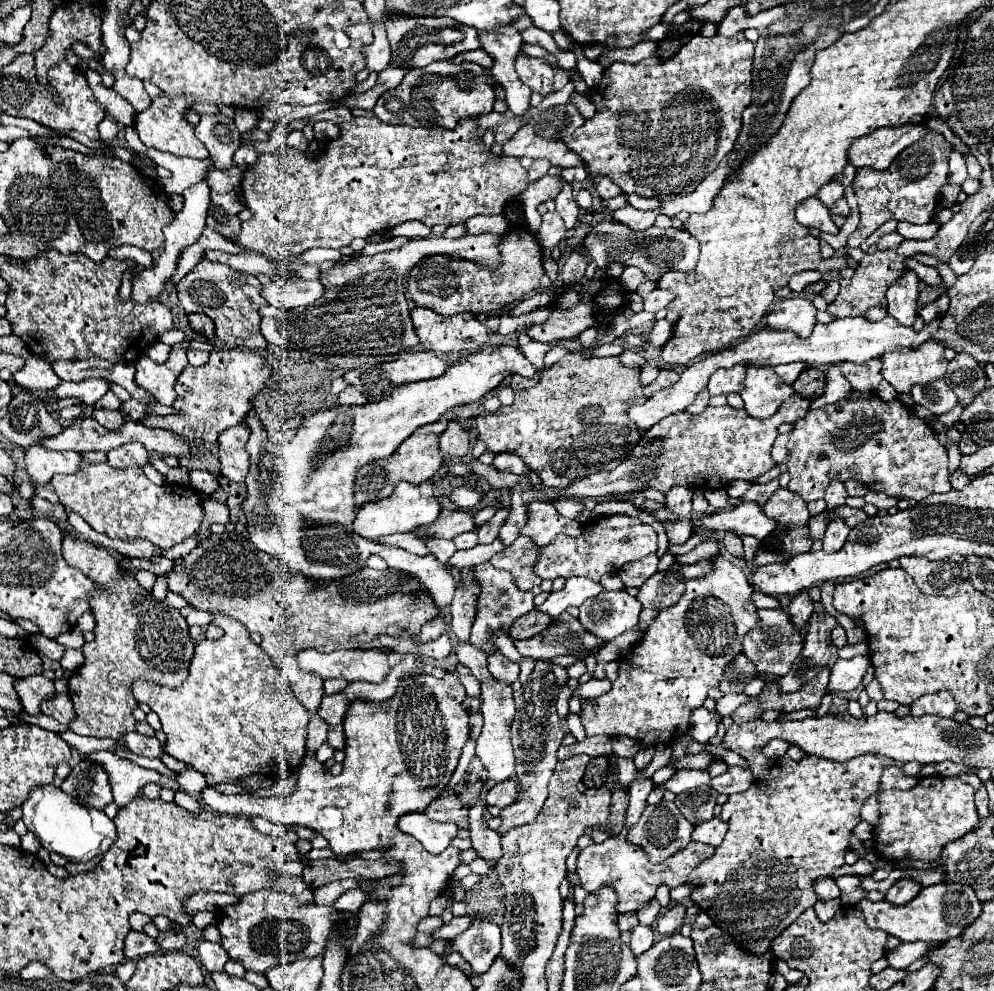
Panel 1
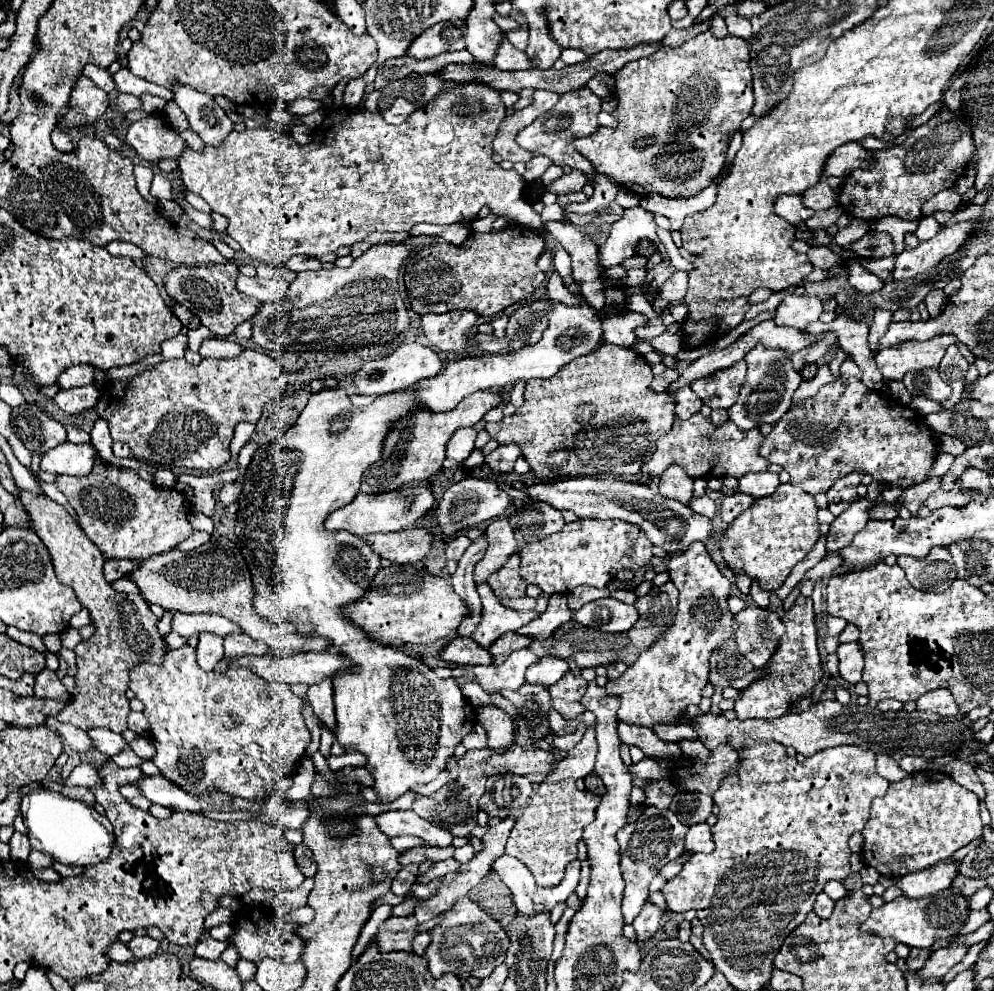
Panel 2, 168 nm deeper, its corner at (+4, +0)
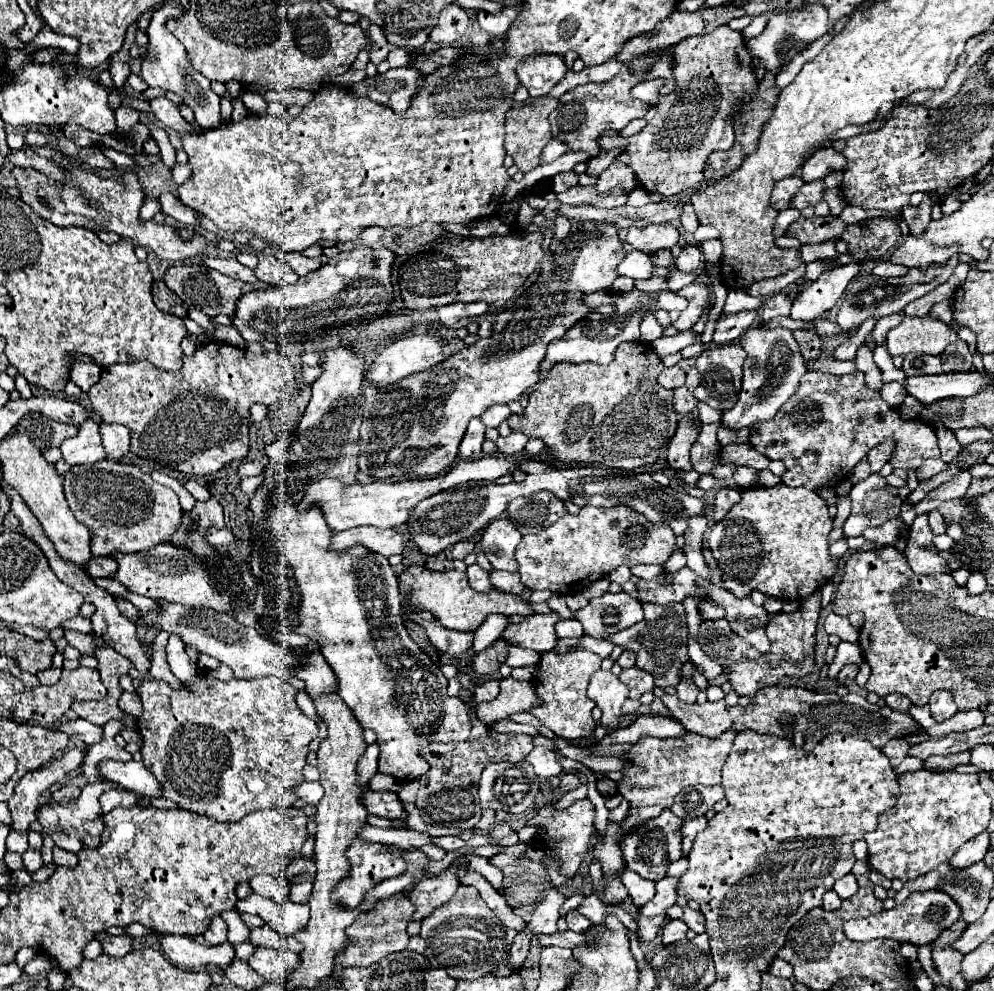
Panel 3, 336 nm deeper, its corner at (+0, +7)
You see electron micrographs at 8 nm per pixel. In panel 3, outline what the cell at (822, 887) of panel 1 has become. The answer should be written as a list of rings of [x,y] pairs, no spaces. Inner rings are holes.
[[[846,874],[844,878],[840,878],[840,880],[834,884],[834,892],[836,892],[842,900],[854,896],[854,894],[858,892],[858,882],[856,882],[854,874]]]

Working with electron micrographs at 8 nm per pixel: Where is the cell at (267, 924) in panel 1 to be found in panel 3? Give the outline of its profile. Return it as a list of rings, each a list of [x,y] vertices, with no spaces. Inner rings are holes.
[[[262,926],[262,928],[254,928],[250,932],[250,942],[254,946],[266,946],[266,948],[284,948],[284,950],[292,950],[296,954],[302,952],[302,944],[294,938],[294,936],[282,936],[278,934],[274,928],[270,926]]]

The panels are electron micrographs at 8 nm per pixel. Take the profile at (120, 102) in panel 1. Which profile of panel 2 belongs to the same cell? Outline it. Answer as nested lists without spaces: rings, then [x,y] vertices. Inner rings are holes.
[[[118,93],[116,101],[118,101],[118,109],[120,109],[122,113],[130,113],[130,111],[134,111],[134,109],[140,109],[140,99],[134,97],[134,95]]]

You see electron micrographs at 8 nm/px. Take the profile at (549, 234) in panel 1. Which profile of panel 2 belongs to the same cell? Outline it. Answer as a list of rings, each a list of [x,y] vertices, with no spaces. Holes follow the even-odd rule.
[[[598,174],[594,197],[590,197],[590,201],[586,201],[586,203],[570,203],[562,209],[562,213],[594,213],[600,207],[610,205],[614,201],[618,189],[620,189],[620,185],[616,185],[610,177]]]

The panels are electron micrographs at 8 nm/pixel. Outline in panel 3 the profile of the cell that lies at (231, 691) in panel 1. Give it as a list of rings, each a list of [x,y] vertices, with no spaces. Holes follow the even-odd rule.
[[[200,672],[192,682],[184,684],[180,690],[172,690],[166,682],[160,680],[146,680],[142,682],[138,696],[142,698],[144,704],[144,712],[138,718],[138,732],[142,736],[142,762],[144,766],[156,776],[158,784],[162,784],[162,798],[170,800],[176,804],[176,808],[180,810],[188,810],[200,816],[208,816],[212,820],[218,822],[236,822],[242,820],[246,814],[250,814],[252,810],[262,810],[262,808],[292,808],[294,802],[298,800],[298,796],[294,794],[294,788],[300,786],[304,782],[302,776],[302,768],[306,764],[306,756],[310,752],[310,742],[318,736],[318,726],[314,720],[310,720],[308,716],[302,714],[302,710],[298,708],[294,696],[296,696],[296,688],[292,688],[290,684],[286,684],[280,678],[268,676],[268,678],[254,678],[254,680],[236,680],[232,678],[230,682],[220,682],[218,678],[210,676],[208,672]]]

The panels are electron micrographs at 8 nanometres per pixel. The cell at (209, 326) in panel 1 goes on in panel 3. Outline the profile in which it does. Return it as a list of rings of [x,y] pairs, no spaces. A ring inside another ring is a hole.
[[[156,280],[156,282],[154,282],[152,296],[154,296],[154,304],[156,304],[162,312],[174,314],[174,316],[178,316],[178,318],[186,318],[188,306],[186,306],[162,280]]]

